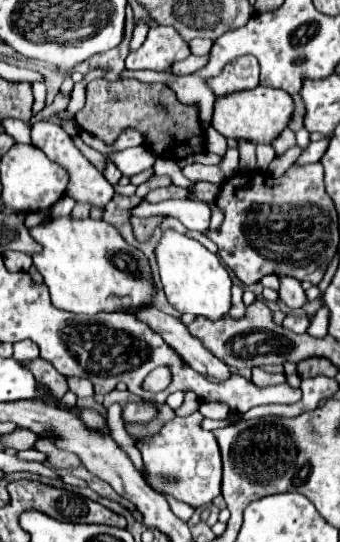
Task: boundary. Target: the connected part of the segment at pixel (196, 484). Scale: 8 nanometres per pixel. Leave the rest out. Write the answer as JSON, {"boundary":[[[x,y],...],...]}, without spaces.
{"boundary":[[[193,413],[189,417],[175,417],[163,427],[157,437],[137,443],[143,455],[145,469],[149,473],[147,483],[153,489],[169,493],[191,507],[207,505],[221,493],[221,453],[217,447],[217,439],[211,431],[205,431],[201,423],[201,413]]]}

